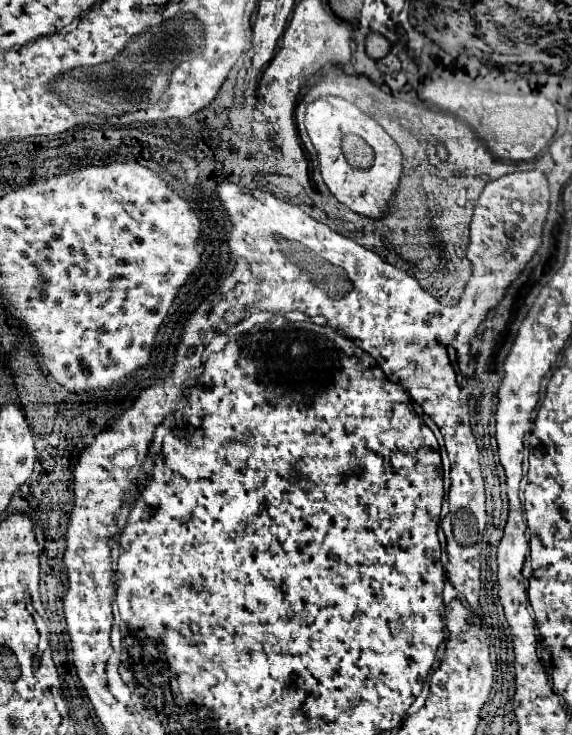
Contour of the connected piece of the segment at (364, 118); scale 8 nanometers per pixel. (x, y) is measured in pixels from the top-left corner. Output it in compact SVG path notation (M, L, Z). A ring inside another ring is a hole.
M322 96L306 108L306 130L318 152L322 178L328 190L336 196L336 200L348 206L352 212L368 216L368 218L386 216L390 210L390 204L394 202L396 188L402 176L402 152L398 144L386 134L386 130L374 118L358 110L354 104L336 96ZM348 134L366 138L366 142L374 148L376 158L368 170L356 170L346 162L340 144L342 144L342 138Z

